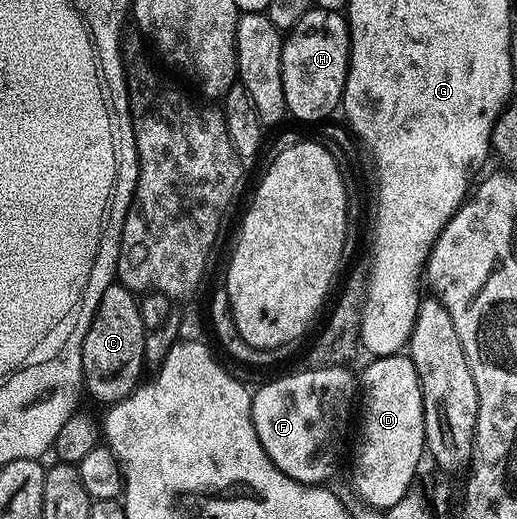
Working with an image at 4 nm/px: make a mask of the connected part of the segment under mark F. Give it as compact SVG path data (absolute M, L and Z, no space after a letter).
M343 366L329 368L302 368L296 374L283 374L272 382L267 382L251 395L251 415L253 428L257 432L257 440L261 440L261 448L289 476L298 482L323 484L331 474L336 473L339 462L339 449L343 446L343 433L347 430L347 417L351 414L351 397L356 397L357 382Z

